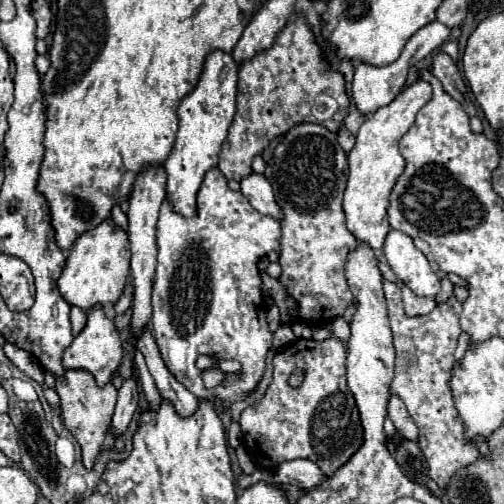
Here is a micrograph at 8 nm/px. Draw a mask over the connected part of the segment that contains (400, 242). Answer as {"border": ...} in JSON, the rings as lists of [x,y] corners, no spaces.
{"border":[[[389,230],[383,256],[397,278],[409,286],[417,296],[435,296],[439,292],[439,278],[431,270],[425,254],[415,246],[413,238],[399,230]]]}

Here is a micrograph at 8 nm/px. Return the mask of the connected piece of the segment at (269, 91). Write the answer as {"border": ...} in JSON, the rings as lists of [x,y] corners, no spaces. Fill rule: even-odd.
{"border":[[[295,14],[285,24],[285,28],[277,34],[271,48],[257,52],[253,58],[241,64],[236,105],[237,114],[229,128],[227,142],[223,142],[217,166],[227,180],[237,182],[241,182],[253,172],[251,160],[259,156],[273,138],[285,134],[295,124],[321,122],[325,128],[337,134],[349,112],[345,78],[341,72],[335,72],[327,62],[303,14]],[[319,94],[329,94],[339,102],[339,110],[331,120],[317,120],[311,114],[311,106]]]}

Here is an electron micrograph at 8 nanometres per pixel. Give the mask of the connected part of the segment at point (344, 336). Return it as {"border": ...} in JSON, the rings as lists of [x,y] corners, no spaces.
{"border":[[[337,316],[329,322],[329,330],[333,336],[337,336],[339,340],[349,340],[349,324],[343,320],[343,316]]]}

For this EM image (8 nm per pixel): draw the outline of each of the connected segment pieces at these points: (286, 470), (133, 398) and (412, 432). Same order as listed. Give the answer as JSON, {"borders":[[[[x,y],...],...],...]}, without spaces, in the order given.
{"borders":[[[[307,458],[283,462],[273,476],[273,480],[277,484],[293,484],[293,486],[299,486],[303,490],[317,488],[323,482],[323,478],[325,478],[325,474],[321,472],[321,468]]],[[[131,374],[123,386],[119,388],[119,400],[117,400],[117,408],[113,414],[113,428],[123,434],[137,410],[137,402],[139,402],[139,390],[137,390],[137,376]]],[[[391,396],[389,398],[389,418],[393,420],[393,424],[395,424],[395,428],[403,434],[403,438],[407,438],[407,440],[417,440],[417,426],[415,426],[415,422],[411,420],[411,416],[409,416],[409,412],[407,412],[407,408],[405,408],[405,404],[401,402],[401,398],[397,398],[397,396]]]]}

